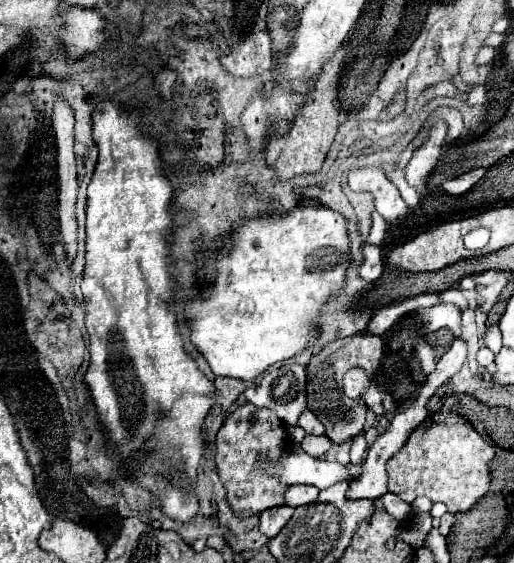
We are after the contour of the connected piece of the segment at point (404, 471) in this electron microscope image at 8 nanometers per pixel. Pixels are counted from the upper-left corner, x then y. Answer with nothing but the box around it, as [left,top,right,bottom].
[388,398,492,512]

